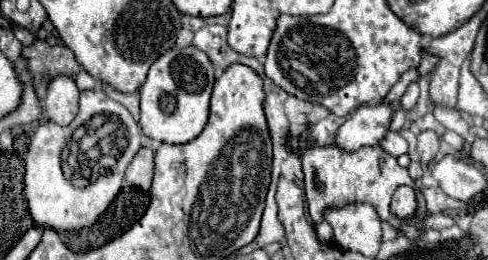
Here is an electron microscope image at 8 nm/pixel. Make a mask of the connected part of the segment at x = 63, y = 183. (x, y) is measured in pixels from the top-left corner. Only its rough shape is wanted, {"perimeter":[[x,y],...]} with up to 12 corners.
{"perimeter":[[81,92],[25,154],[35,224],[93,226],[141,148],[131,112]]}

